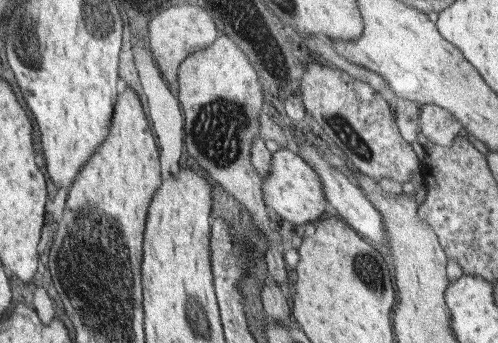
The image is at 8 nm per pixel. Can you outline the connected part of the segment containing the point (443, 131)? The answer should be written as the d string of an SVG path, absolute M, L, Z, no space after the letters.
M420 106L420 128L427 141L440 146L452 146L456 136L464 133L462 123L445 108Z

